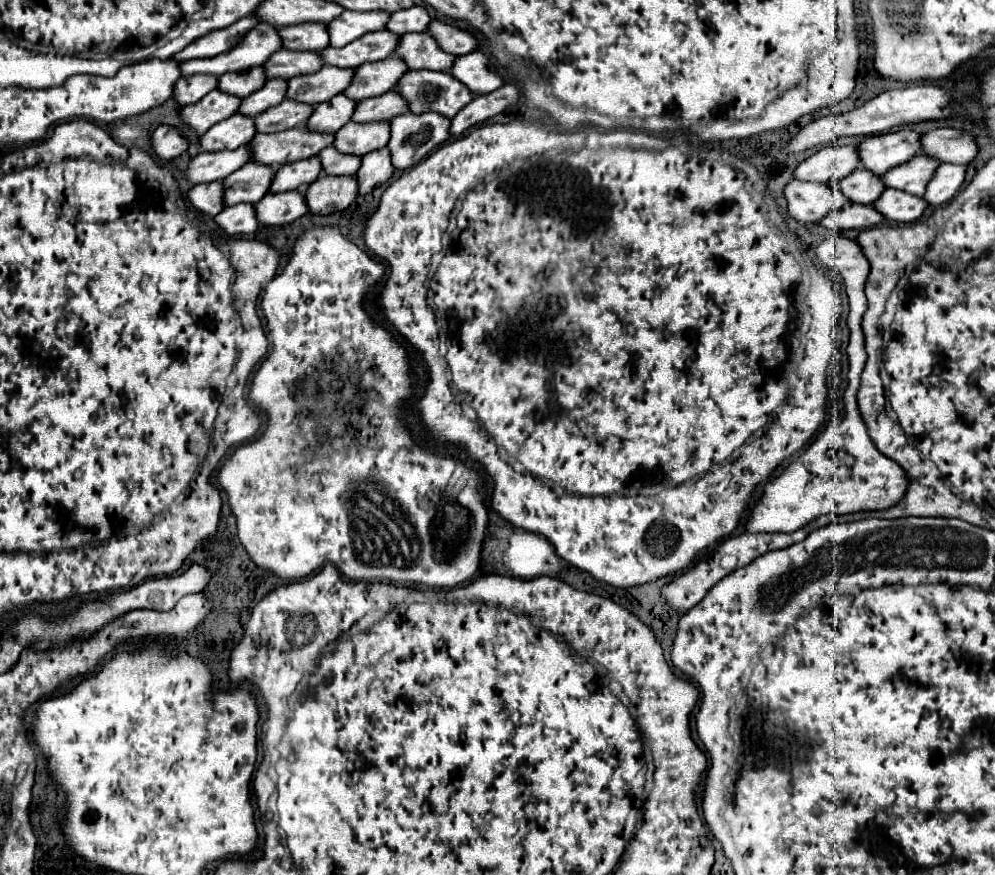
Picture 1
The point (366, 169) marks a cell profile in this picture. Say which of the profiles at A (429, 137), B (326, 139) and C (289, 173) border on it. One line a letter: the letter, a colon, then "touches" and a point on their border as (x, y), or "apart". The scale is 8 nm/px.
A: touches (390, 157)
B: apart
C: apart

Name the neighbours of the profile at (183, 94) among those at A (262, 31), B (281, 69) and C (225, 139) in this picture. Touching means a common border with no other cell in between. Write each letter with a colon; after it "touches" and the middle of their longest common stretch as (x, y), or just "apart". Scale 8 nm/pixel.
A: touches (201, 73)
B: apart
C: apart

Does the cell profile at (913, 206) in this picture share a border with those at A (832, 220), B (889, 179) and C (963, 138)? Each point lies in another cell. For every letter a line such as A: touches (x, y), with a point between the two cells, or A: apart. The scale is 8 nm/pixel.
A: touches (880, 212)
B: touches (905, 191)
C: apart

